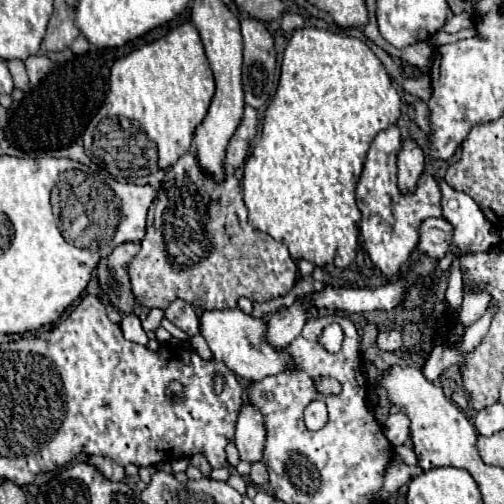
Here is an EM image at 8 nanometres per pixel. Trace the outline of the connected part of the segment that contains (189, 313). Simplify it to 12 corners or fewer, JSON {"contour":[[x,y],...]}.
{"contour":[[174,299],[166,317],[190,333],[200,333],[200,317],[194,307]]}

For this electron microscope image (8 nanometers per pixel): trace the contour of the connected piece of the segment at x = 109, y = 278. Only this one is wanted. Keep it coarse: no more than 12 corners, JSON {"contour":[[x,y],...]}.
{"contour":[[122,243],[98,263],[100,291],[120,313],[136,307],[128,263],[140,243]]}

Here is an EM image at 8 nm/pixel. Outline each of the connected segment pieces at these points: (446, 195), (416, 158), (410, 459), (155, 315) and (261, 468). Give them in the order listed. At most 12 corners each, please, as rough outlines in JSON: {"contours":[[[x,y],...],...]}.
{"contours":[[[440,181],[442,215],[462,253],[488,251],[500,239],[470,195]],[[414,139],[398,155],[400,193],[416,191],[424,155]],[[402,445],[394,448],[407,465],[415,465],[417,457],[413,447]],[[158,307],[148,313],[142,321],[142,327],[146,331],[158,329],[164,311]],[[262,461],[252,465],[250,479],[256,485],[268,483],[268,469]]]}

